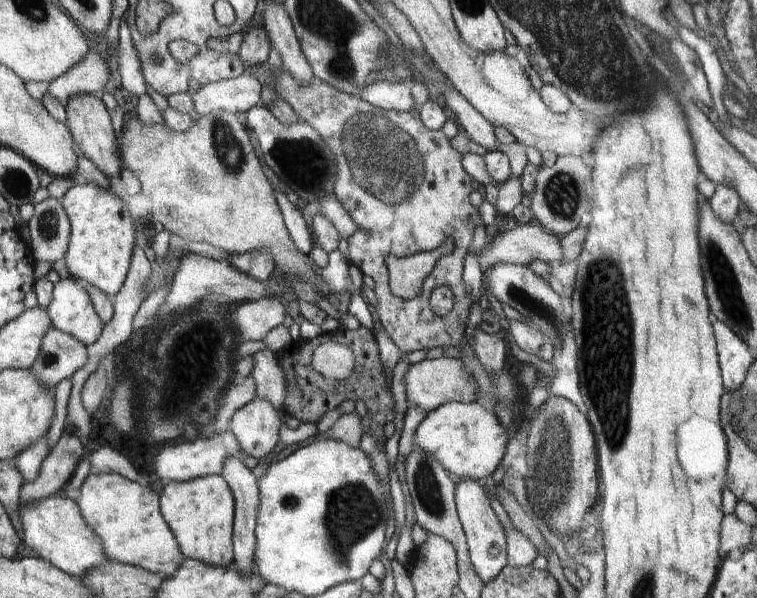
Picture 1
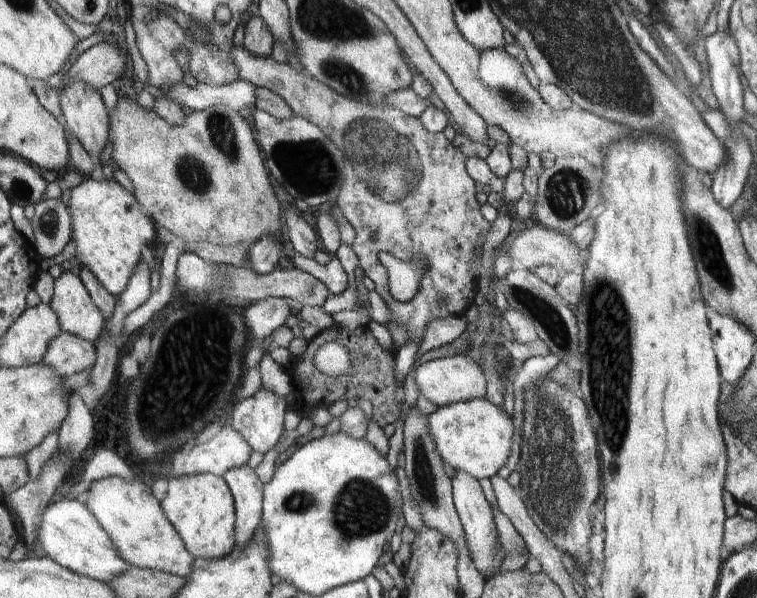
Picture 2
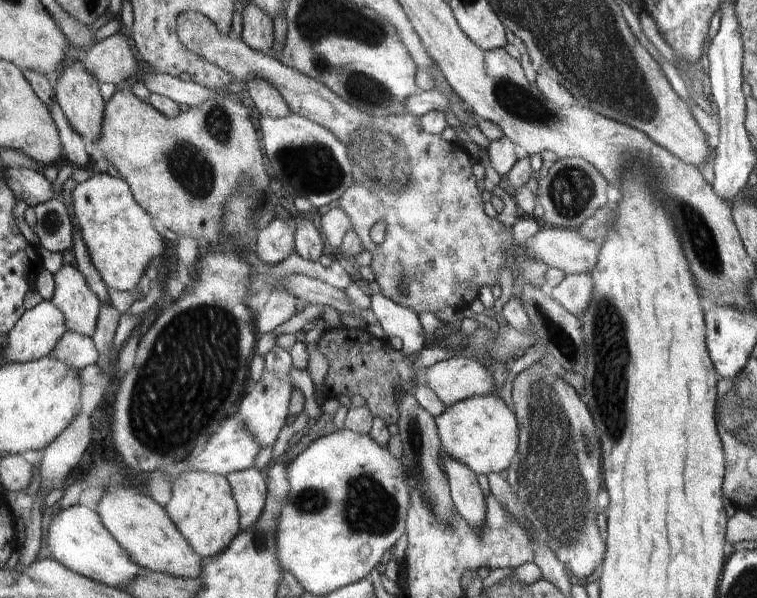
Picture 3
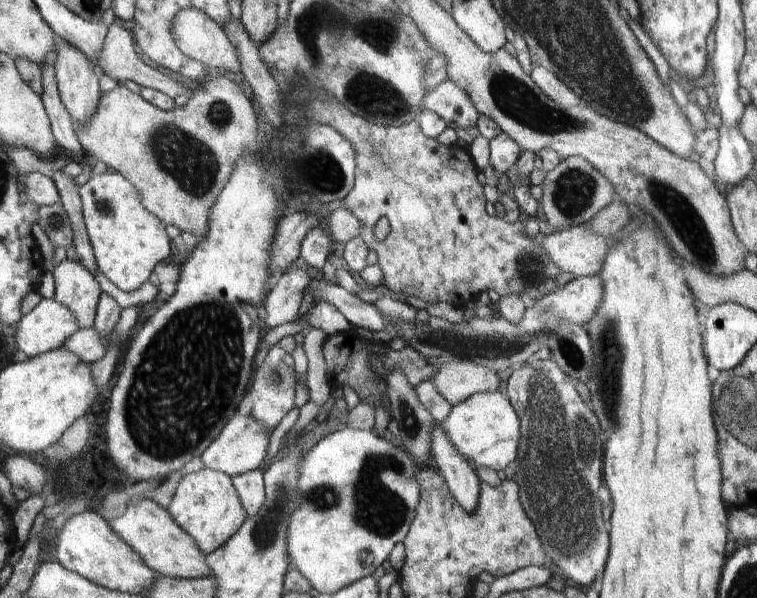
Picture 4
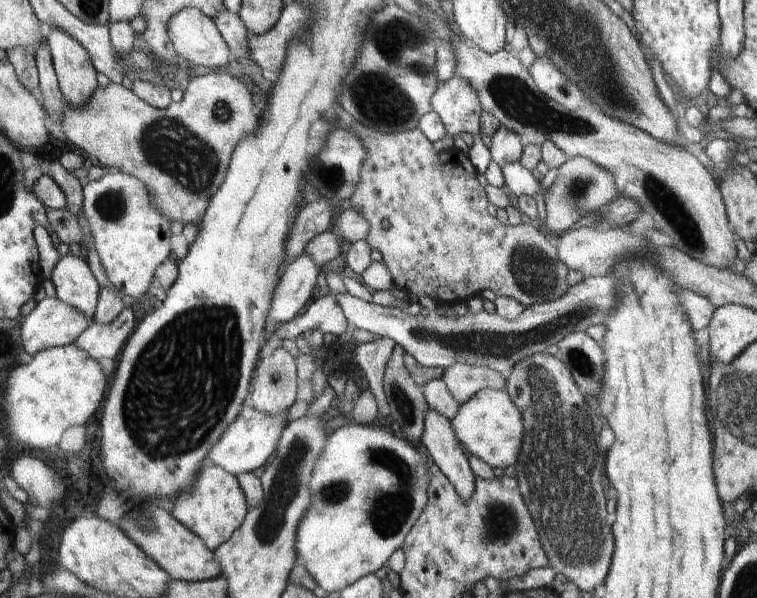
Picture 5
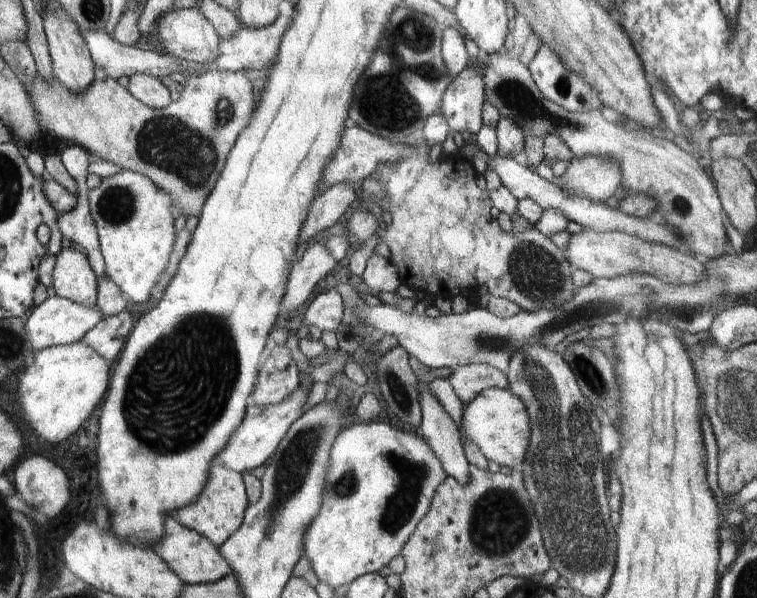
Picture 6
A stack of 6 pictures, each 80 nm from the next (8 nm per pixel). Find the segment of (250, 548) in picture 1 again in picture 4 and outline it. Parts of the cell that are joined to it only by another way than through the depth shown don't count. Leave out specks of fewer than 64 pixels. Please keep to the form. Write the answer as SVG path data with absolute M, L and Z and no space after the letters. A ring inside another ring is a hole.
M259 470L231 476L232 484L240 497L247 517L256 514L265 503L265 484Z

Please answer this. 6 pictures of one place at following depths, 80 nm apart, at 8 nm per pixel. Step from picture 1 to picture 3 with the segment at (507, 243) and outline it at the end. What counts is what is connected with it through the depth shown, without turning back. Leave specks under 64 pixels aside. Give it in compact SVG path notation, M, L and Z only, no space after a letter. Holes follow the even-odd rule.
M539 230L522 246L538 262L558 268L567 275L591 273L597 263L600 246L583 237L578 230Z

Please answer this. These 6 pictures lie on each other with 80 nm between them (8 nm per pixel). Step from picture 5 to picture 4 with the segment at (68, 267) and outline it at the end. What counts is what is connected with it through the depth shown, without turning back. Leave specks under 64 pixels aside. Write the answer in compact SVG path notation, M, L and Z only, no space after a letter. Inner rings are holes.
M66 257L59 262L51 272L55 280L56 302L63 304L74 315L75 321L80 329L89 329L95 326L95 314L101 293L98 281L95 276L78 261L73 261Z

